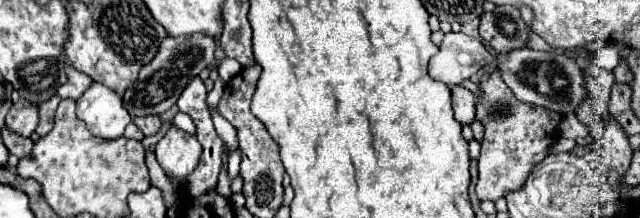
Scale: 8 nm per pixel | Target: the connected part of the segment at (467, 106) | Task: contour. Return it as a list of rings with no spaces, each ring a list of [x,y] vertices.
[[[454,85],[450,87],[452,89],[452,103],[454,103],[454,115],[456,119],[464,125],[464,123],[472,123],[474,121],[474,105],[476,105],[476,99],[474,99],[474,93],[468,91],[466,87],[462,85]]]

